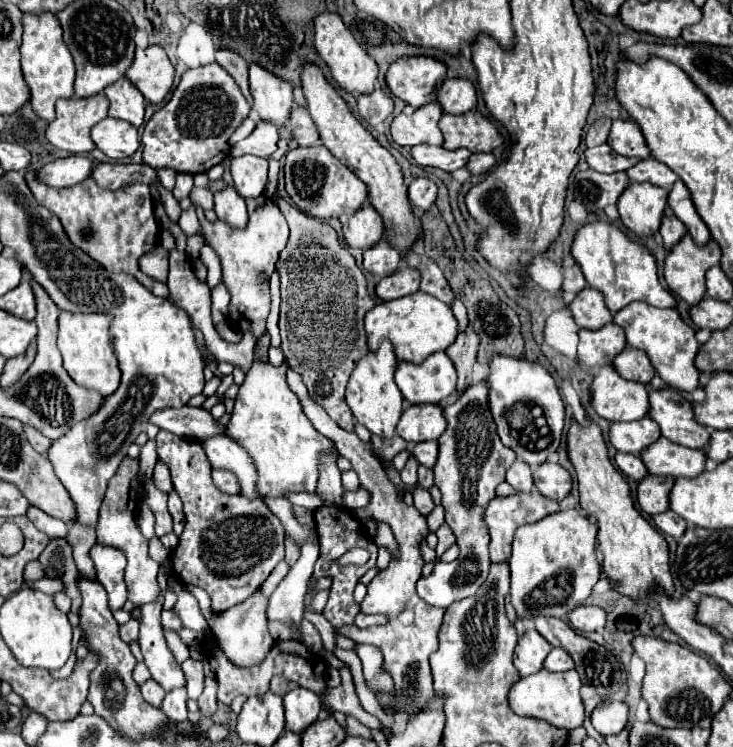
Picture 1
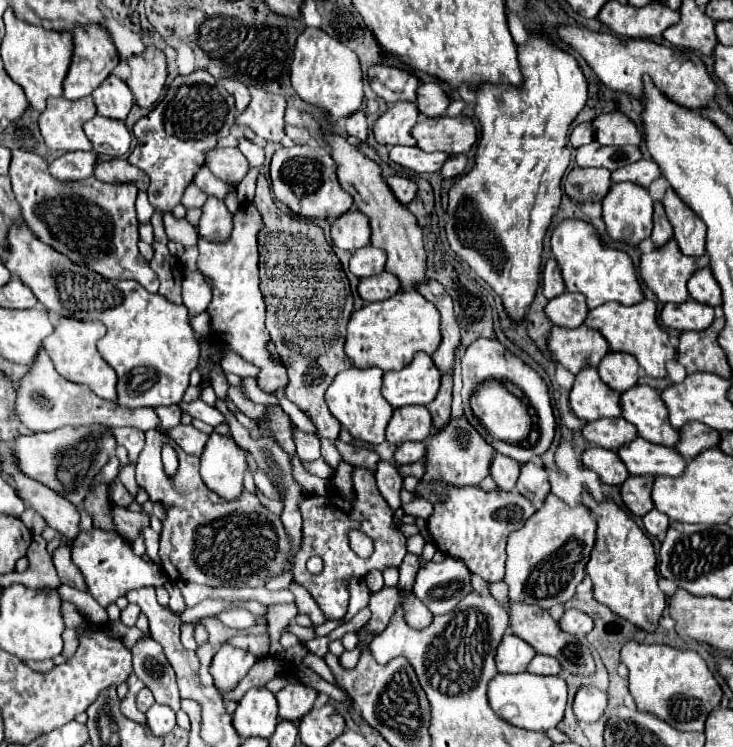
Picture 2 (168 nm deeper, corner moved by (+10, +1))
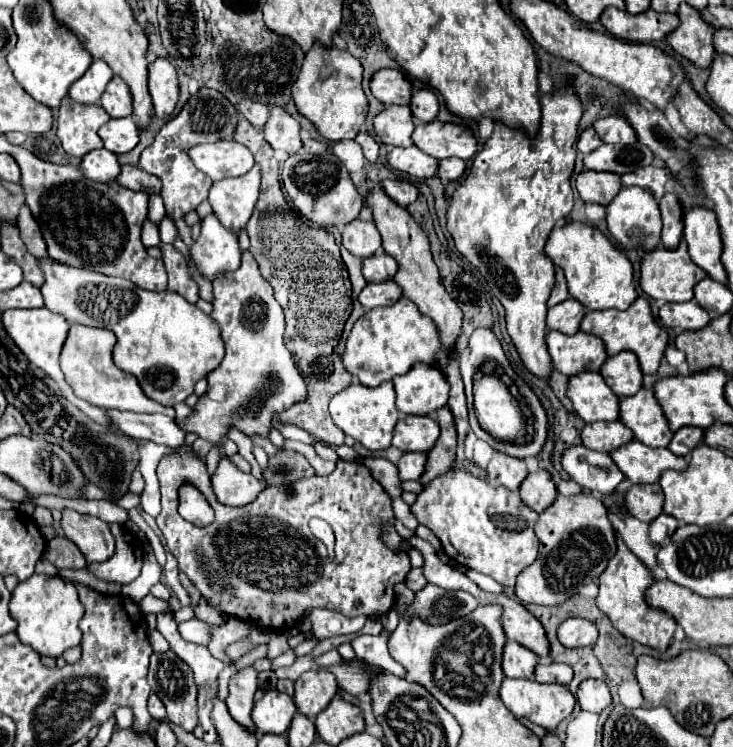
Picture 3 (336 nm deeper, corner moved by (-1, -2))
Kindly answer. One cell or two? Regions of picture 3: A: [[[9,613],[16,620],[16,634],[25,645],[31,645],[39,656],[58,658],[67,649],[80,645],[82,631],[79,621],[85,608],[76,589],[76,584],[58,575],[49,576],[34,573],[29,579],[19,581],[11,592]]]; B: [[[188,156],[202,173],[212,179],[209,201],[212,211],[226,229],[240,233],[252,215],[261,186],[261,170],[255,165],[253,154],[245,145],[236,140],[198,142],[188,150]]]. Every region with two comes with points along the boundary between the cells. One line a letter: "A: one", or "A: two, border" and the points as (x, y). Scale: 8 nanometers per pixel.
A: one
B: two, border (254, 163), (243, 175), (227, 176), (213, 182)

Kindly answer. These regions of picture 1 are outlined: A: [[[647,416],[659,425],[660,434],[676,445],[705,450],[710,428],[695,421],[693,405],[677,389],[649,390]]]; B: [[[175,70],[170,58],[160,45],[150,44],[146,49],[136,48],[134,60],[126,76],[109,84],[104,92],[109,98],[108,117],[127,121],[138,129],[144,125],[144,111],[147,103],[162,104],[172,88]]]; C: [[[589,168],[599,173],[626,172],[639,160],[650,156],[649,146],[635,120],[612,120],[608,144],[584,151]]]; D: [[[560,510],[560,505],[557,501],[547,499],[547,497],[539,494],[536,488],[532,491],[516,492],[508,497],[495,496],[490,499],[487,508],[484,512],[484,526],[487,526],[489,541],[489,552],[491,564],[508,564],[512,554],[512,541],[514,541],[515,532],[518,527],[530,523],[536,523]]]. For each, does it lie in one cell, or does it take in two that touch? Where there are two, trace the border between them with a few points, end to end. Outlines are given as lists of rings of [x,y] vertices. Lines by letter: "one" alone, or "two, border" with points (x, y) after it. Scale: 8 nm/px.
A: one
B: two, border (126, 76), (137, 89), (147, 102)
C: two, border (607, 144), (620, 154), (636, 156), (639, 159)
D: one

